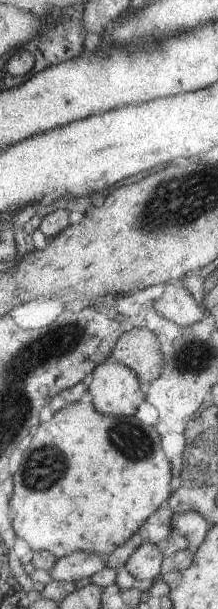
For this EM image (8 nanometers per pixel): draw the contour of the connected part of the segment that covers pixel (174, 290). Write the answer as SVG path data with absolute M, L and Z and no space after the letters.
M175 283L166 286L160 297L151 304L159 316L179 326L189 326L202 317L201 305L198 305L182 286Z

